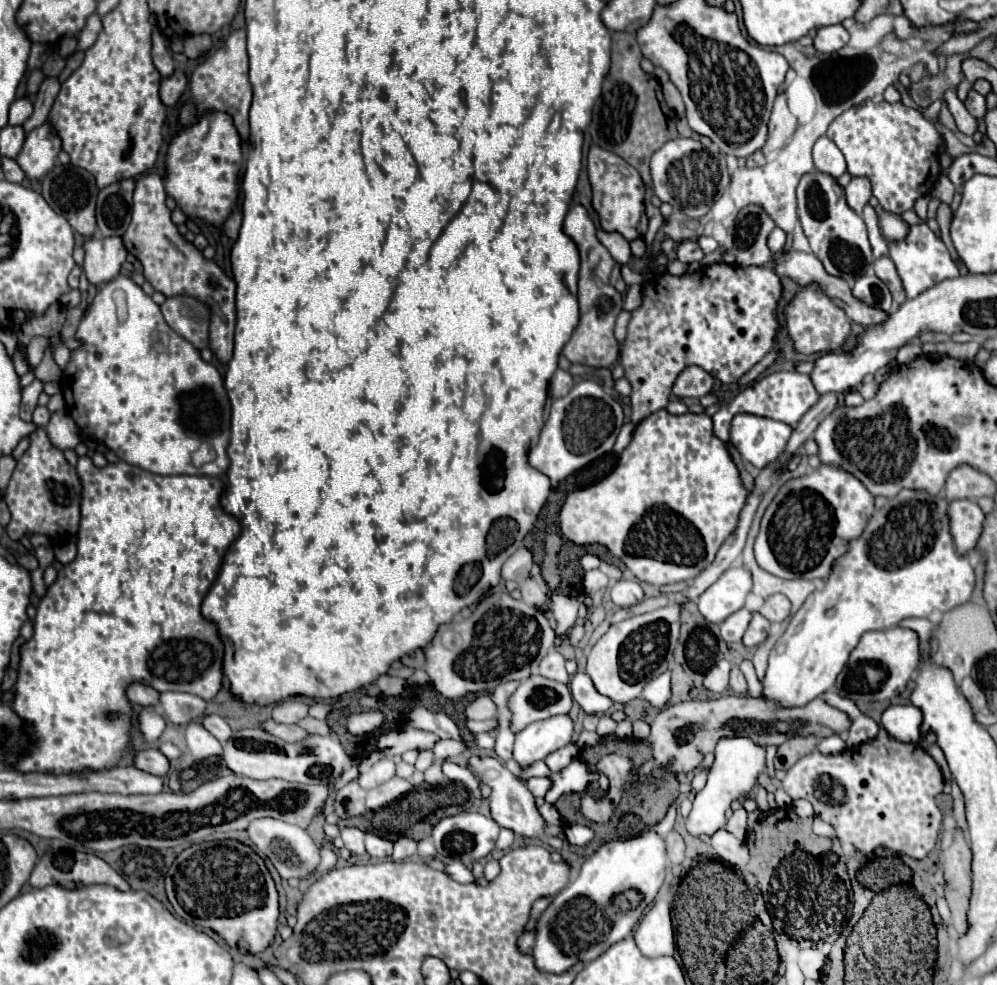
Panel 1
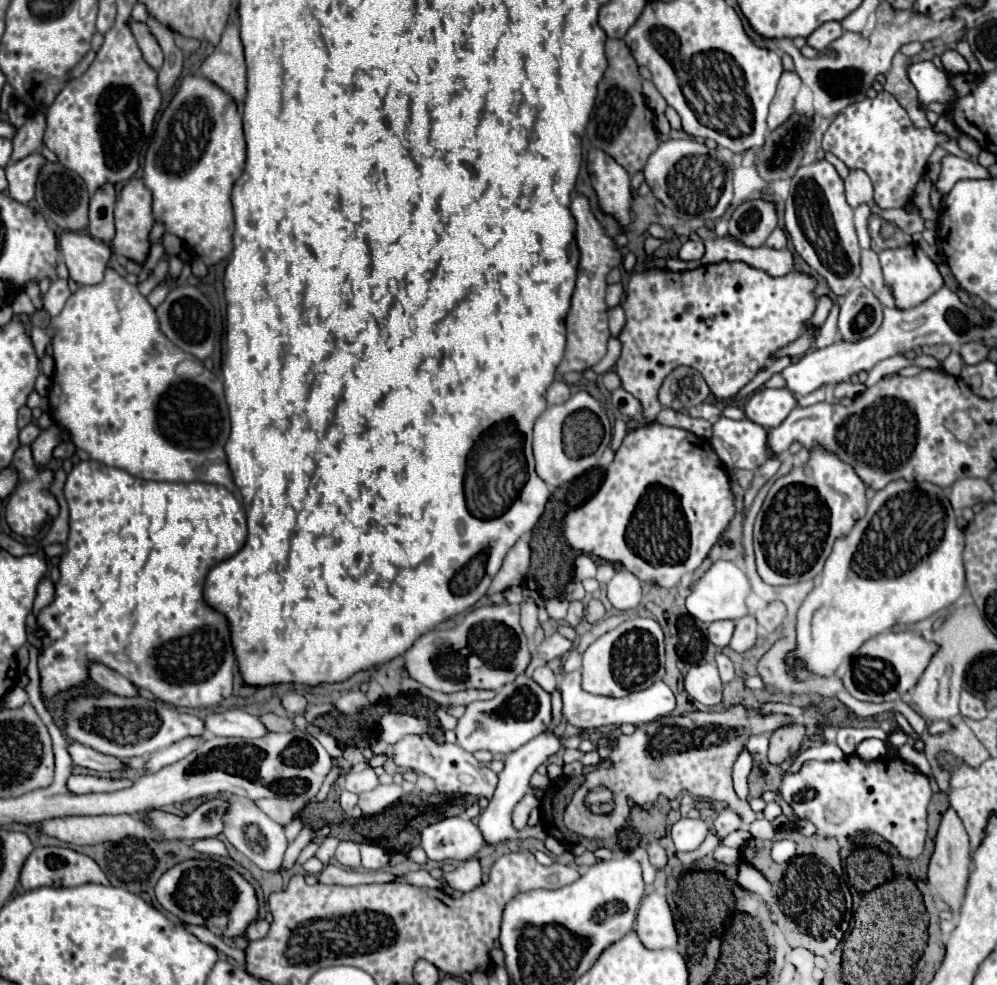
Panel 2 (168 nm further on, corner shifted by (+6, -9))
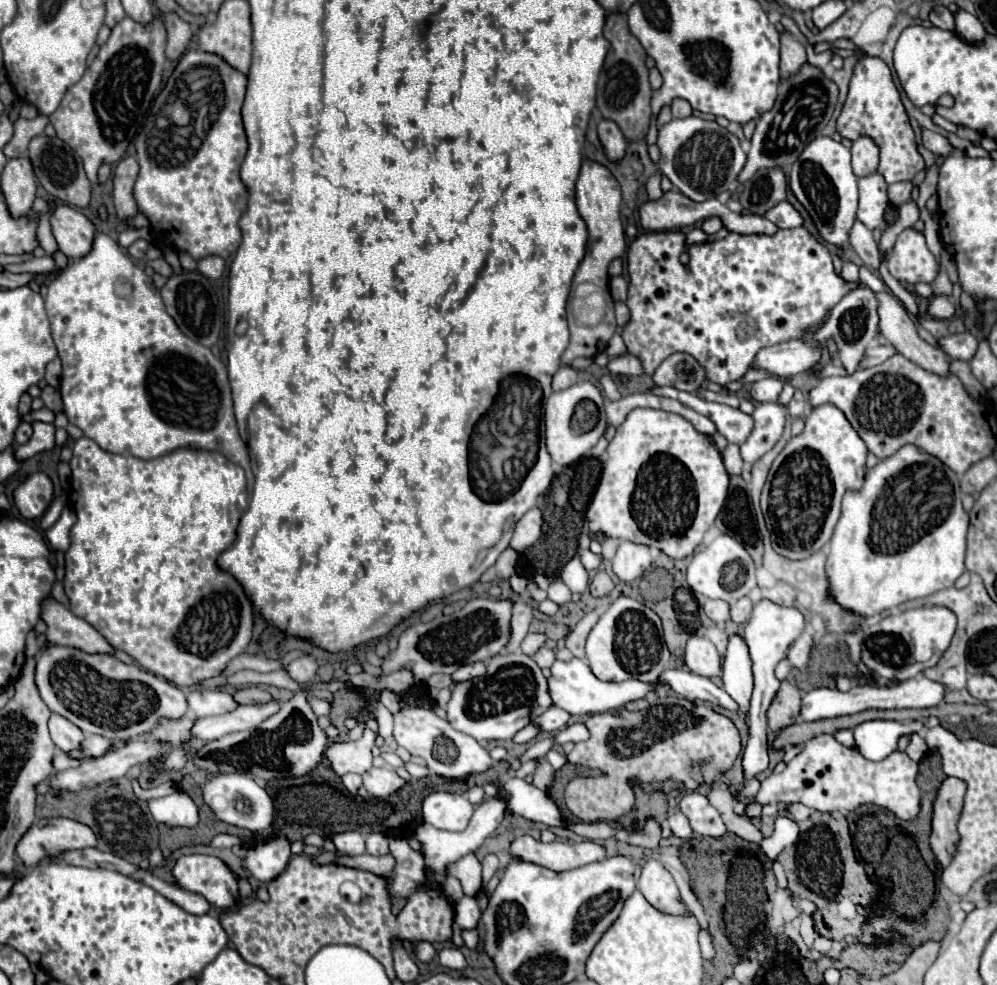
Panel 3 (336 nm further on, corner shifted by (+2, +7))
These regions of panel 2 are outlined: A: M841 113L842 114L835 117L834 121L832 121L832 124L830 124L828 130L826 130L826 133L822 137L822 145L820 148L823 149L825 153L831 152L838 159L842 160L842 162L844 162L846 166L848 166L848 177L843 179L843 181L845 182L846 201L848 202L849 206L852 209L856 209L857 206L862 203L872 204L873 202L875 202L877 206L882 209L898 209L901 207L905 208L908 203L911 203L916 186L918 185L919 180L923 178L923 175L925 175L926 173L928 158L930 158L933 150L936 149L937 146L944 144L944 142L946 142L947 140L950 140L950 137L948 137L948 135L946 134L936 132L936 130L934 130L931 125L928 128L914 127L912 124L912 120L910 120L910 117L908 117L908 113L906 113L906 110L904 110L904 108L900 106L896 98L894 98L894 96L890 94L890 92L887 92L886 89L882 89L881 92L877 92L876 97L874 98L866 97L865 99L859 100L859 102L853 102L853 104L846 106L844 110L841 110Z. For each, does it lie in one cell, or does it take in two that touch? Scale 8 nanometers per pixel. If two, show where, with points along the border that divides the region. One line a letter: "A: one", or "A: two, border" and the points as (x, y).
A: two, border (849, 170), (860, 168), (869, 177), (872, 185), (872, 196), (875, 201)

